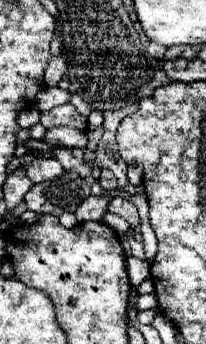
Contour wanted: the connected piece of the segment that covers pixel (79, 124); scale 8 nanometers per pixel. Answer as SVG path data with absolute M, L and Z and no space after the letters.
M65 103L65 105L59 105L51 111L41 113L41 125L45 129L57 127L57 125L67 125L67 127L84 130L87 128L87 117L79 114L71 103Z

